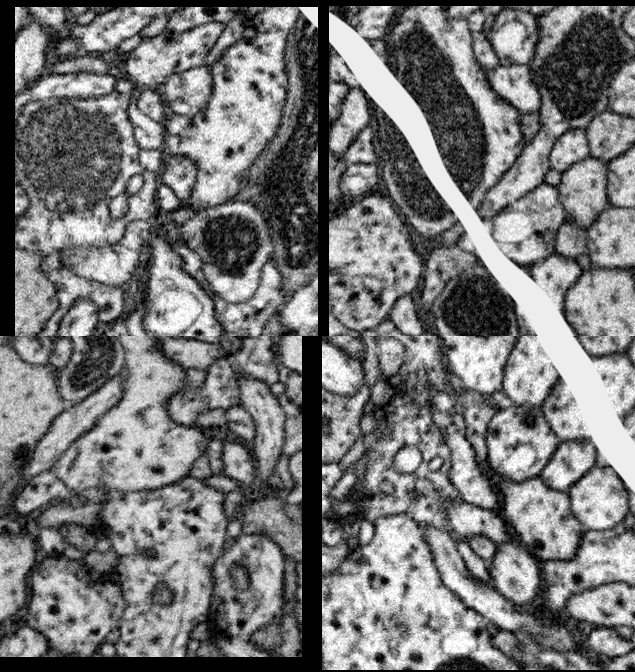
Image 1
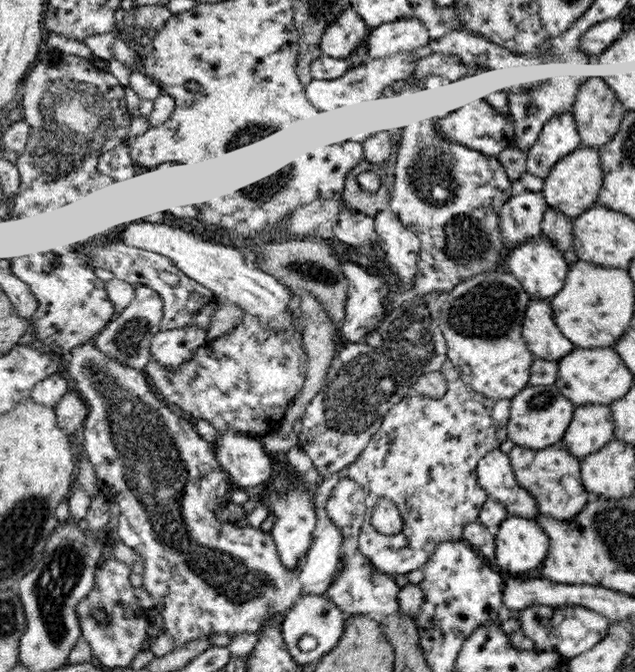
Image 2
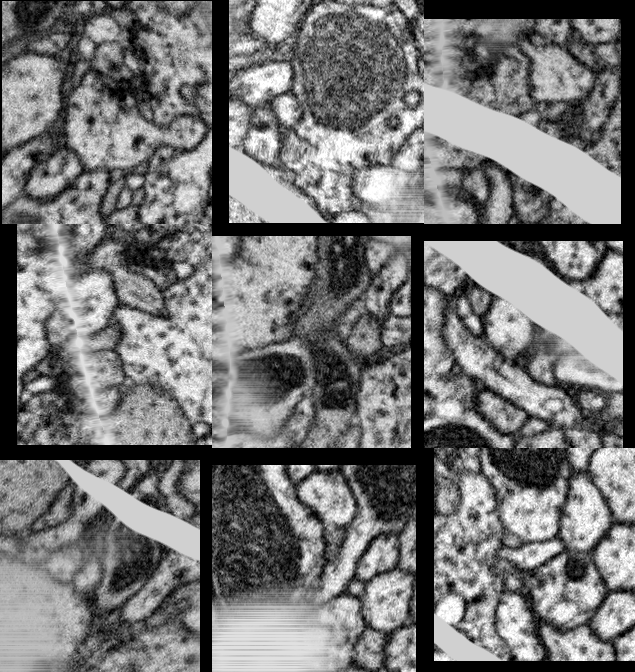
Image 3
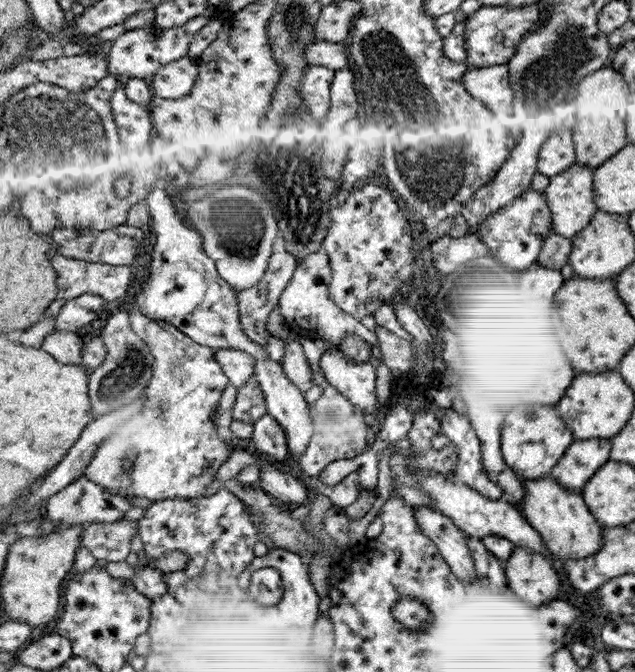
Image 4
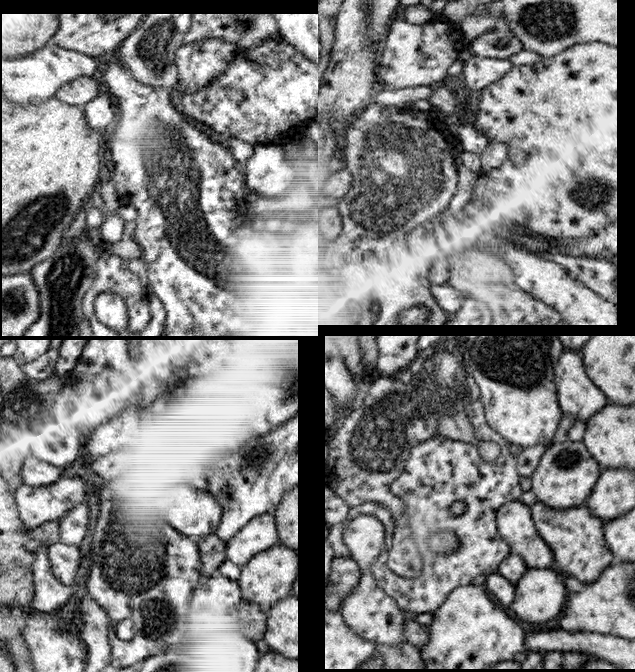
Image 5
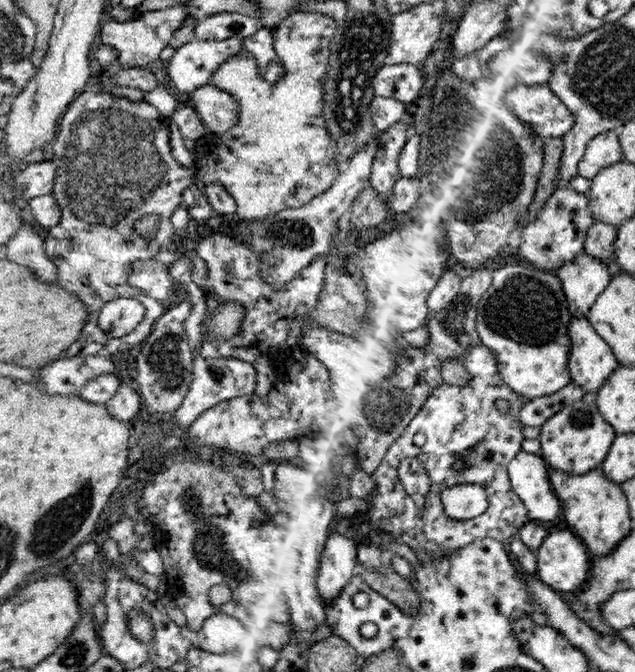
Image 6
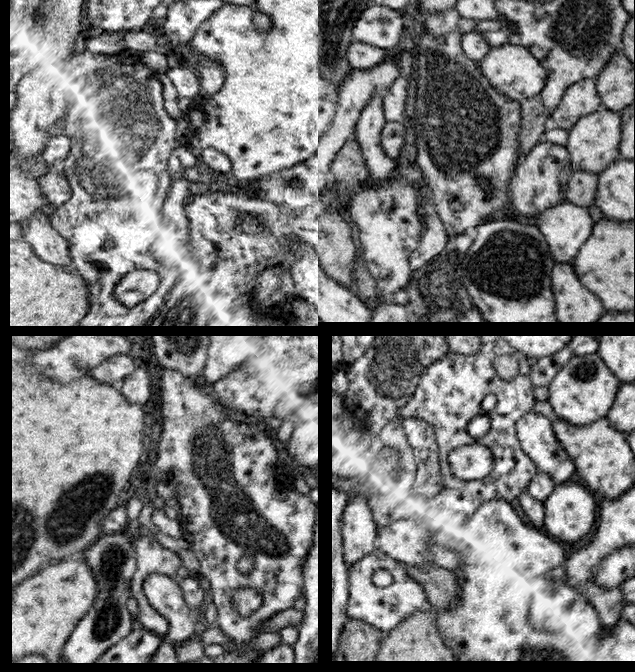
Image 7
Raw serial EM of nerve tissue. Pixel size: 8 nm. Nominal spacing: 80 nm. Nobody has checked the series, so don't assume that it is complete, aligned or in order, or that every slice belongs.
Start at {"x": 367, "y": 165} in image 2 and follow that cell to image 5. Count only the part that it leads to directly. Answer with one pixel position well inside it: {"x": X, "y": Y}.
{"x": 65, "y": 560}

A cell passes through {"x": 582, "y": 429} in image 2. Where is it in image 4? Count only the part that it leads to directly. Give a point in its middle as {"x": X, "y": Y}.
{"x": 584, "y": 459}

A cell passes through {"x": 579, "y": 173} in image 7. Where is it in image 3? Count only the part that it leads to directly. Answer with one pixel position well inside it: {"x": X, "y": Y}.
{"x": 370, "y": 654}

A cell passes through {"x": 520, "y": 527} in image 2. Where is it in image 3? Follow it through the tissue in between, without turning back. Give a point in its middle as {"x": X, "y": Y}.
{"x": 508, "y": 325}

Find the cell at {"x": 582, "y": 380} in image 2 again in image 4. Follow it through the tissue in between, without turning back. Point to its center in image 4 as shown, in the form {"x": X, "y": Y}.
{"x": 598, "y": 405}

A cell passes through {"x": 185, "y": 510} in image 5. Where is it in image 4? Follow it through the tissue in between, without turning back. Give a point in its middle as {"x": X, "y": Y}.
{"x": 491, "y": 85}

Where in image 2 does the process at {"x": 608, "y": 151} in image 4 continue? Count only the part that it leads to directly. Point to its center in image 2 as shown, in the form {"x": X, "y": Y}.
{"x": 599, "y": 111}

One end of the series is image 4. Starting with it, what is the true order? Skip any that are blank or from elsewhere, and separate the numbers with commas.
4, 1, 3, 6, 7, 5, 2

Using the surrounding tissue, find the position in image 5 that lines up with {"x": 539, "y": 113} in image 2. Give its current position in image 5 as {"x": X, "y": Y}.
{"x": 242, "y": 507}

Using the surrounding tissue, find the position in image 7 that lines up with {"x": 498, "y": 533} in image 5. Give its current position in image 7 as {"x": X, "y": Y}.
{"x": 524, "y": 448}

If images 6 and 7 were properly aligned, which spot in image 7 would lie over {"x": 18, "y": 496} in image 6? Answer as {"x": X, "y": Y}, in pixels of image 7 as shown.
{"x": 39, "y": 472}

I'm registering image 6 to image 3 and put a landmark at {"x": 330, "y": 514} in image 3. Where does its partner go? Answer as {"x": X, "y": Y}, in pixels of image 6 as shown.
{"x": 547, "y": 121}

